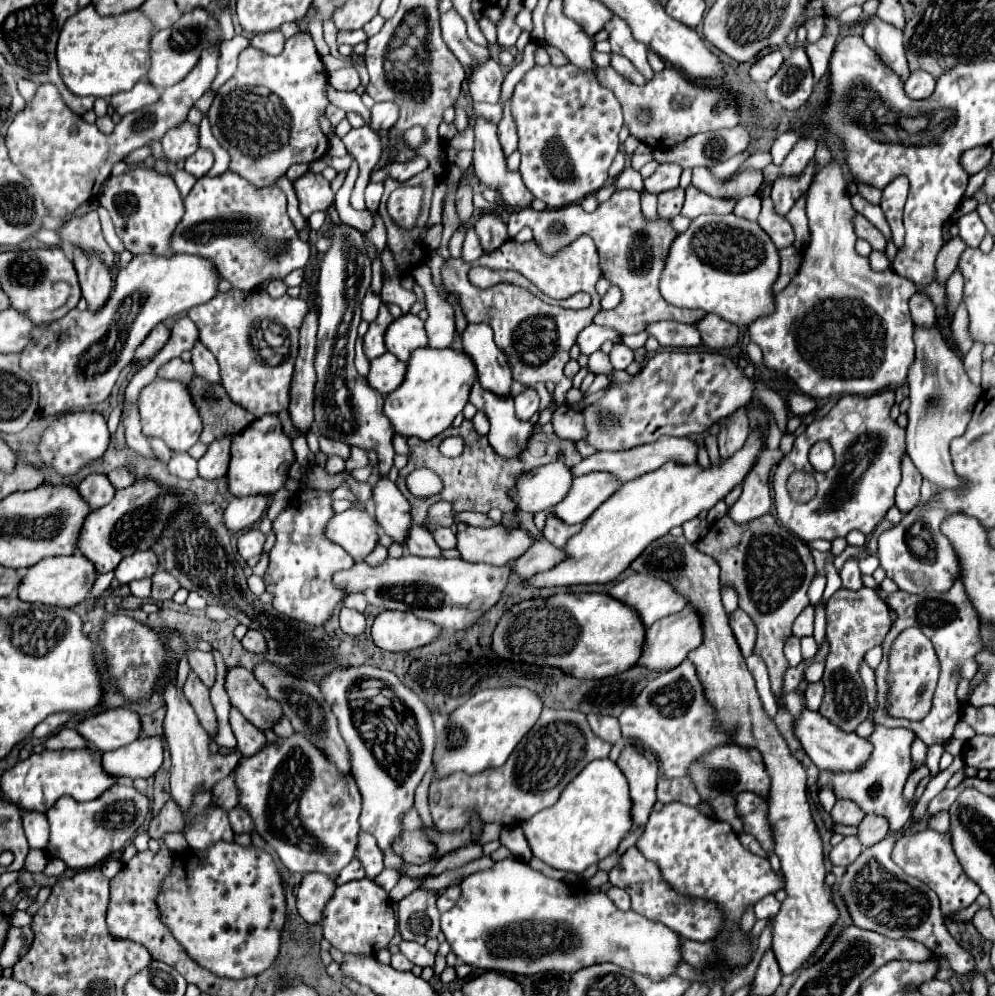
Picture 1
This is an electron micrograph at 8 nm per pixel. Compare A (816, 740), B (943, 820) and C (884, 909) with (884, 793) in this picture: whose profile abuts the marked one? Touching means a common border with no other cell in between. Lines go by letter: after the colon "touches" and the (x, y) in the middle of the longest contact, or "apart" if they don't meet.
A: touches (853, 771)
B: apart
C: touches (910, 817)

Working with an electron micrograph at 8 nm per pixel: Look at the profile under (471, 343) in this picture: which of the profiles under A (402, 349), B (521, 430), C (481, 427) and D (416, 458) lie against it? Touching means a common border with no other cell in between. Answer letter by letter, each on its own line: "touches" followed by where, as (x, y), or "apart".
A: apart
B: touches (491, 390)
C: apart
D: apart

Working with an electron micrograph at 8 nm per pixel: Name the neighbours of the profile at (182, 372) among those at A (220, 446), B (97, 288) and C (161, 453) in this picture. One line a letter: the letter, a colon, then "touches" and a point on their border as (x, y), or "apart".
A: apart
B: apart
C: apart

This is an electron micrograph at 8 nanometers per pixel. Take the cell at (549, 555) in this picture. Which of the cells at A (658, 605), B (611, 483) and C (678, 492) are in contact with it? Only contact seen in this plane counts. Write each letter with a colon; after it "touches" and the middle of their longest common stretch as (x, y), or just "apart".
A: apart
B: apart
C: touches (550, 568)

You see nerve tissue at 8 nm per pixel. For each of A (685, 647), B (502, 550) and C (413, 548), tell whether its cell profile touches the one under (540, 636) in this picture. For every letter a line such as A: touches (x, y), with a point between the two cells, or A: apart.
A: touches (641, 646)
B: apart
C: apart

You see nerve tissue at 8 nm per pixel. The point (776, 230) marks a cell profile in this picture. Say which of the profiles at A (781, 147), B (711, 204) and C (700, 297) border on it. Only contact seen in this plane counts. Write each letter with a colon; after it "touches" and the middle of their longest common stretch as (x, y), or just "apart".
A: apart
B: apart
C: touches (768, 235)

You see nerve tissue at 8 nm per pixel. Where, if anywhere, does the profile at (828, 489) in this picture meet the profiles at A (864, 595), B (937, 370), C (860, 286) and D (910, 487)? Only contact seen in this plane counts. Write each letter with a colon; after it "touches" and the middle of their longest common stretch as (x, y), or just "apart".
A: apart
B: touches (904, 440)
C: touches (866, 394)
D: touches (900, 477)

